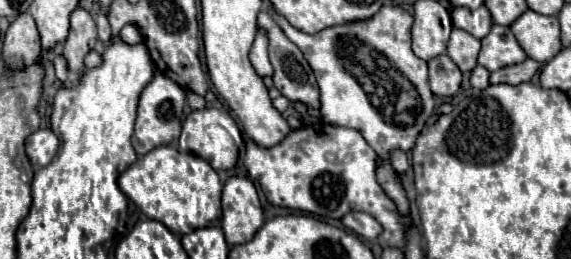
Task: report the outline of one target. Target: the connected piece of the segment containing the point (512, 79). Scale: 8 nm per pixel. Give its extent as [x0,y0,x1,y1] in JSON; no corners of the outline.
[490,59,546,85]

